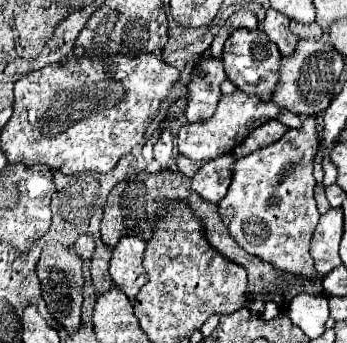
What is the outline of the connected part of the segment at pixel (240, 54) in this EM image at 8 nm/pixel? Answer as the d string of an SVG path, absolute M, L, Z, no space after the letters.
M237 29L231 33L231 37L225 41L225 47L223 47L223 63L225 63L227 77L243 93L265 97L265 101L275 89L279 61L281 61L281 53L279 53L277 45L273 41L269 41L269 37L265 37L265 33L261 29L255 29L255 31Z

